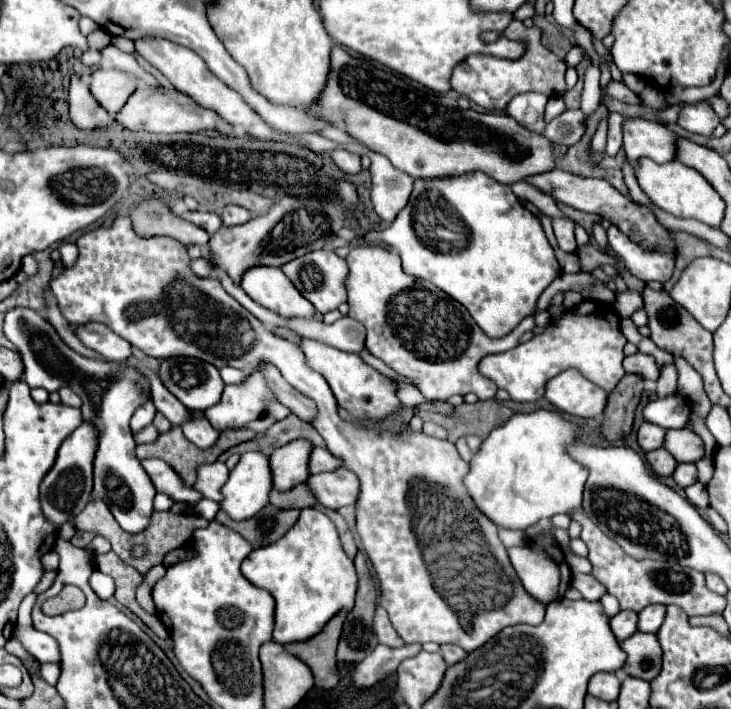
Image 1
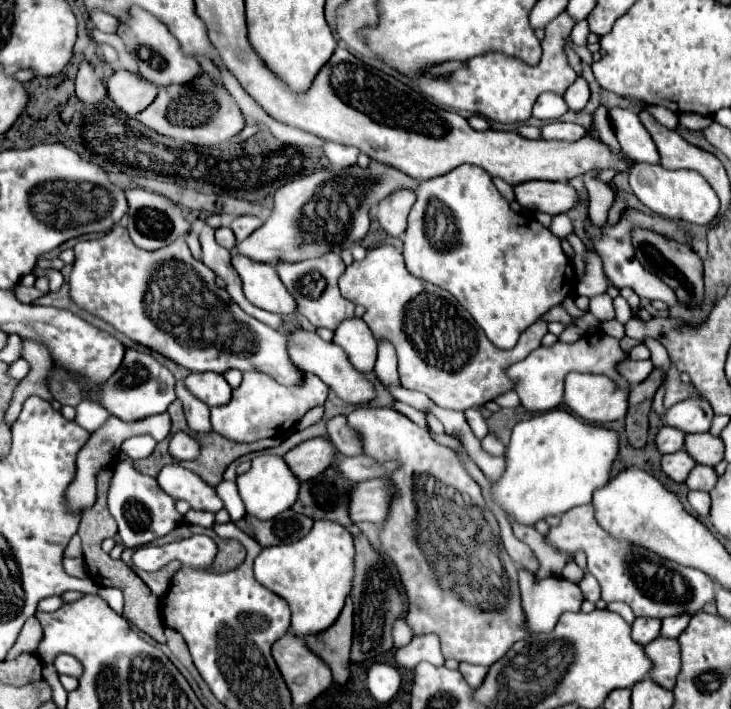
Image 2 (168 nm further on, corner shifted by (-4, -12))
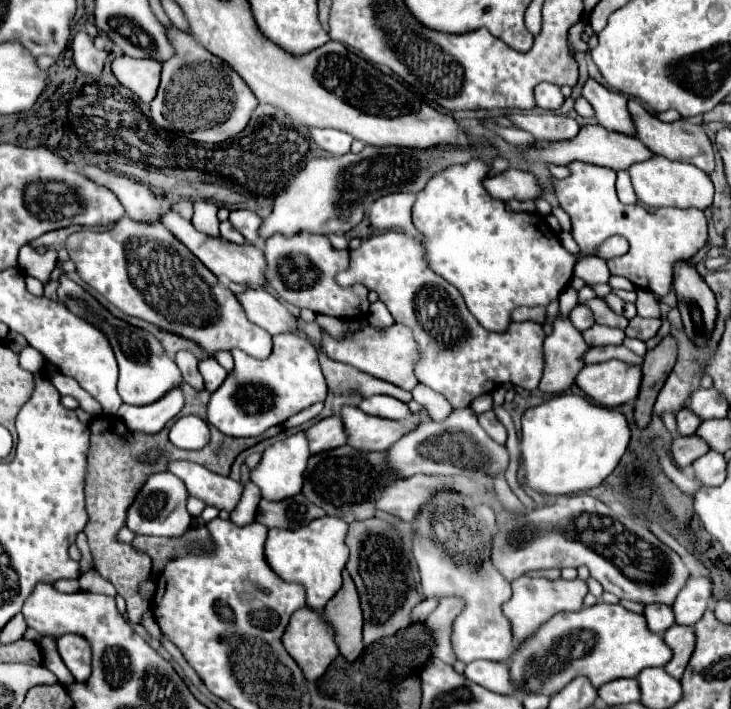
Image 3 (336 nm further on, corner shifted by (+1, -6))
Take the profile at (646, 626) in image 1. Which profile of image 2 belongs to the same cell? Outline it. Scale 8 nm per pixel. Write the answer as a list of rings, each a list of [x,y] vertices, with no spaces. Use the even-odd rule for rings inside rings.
[[[671,616],[661,620],[661,636],[663,638],[677,638],[689,624],[691,616]]]

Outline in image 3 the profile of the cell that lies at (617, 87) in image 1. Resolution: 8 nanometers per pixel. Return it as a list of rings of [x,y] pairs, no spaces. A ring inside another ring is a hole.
[[[630,100],[628,102],[628,112],[632,116],[634,128],[636,128],[636,138],[640,138],[654,154],[666,156],[670,160],[680,160],[680,162],[688,162],[696,166],[698,162],[712,160],[712,142],[706,136],[704,128],[698,124],[690,124],[686,120],[678,120],[678,122],[662,122],[656,116],[652,116],[638,100]]]

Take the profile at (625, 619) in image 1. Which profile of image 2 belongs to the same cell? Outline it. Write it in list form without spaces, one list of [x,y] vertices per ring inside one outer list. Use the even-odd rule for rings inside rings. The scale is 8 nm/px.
[[[635,618],[633,626],[631,626],[631,638],[645,646],[651,640],[655,640],[659,636],[659,628],[661,628],[661,620],[653,620],[653,618]]]

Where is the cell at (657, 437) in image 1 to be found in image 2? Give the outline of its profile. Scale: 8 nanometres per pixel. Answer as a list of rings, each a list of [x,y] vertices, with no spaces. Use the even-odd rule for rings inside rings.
[[[661,428],[655,436],[655,446],[661,454],[671,454],[671,452],[679,452],[685,444],[685,434],[677,432],[677,428]]]

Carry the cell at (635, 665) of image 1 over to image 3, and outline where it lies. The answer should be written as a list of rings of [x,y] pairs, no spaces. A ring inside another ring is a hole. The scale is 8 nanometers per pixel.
[[[674,624],[672,628],[668,628],[664,632],[664,640],[674,650],[674,658],[664,668],[666,668],[668,674],[672,674],[674,678],[680,680],[682,674],[684,674],[684,668],[688,666],[688,660],[690,660],[690,656],[694,652],[694,646],[696,646],[694,628],[692,626],[678,626],[678,624]]]

